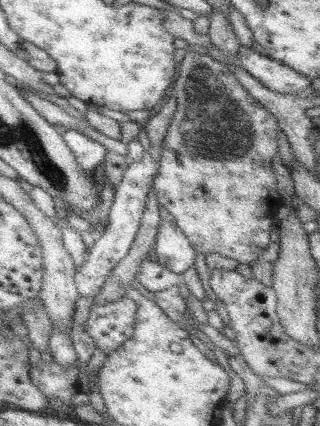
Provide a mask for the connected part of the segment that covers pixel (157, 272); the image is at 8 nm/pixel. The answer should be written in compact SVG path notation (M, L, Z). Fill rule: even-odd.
M144 259L144 263L140 265L136 280L145 287L148 292L158 295L159 293L168 291L170 288L178 288L184 286L185 281L182 275L171 273L168 269L159 265L152 259Z

